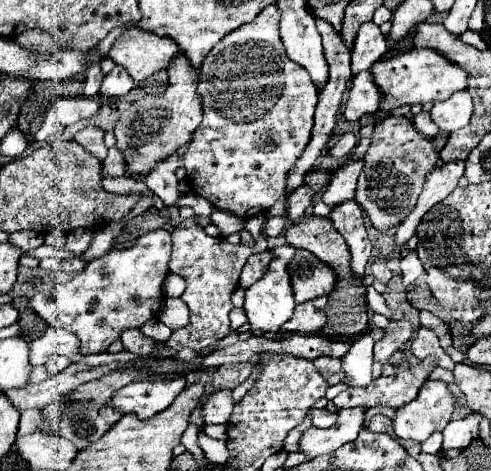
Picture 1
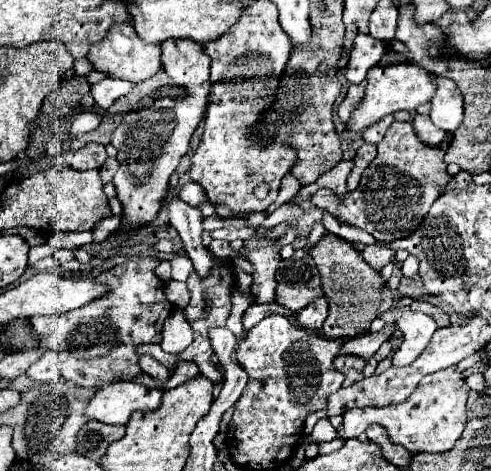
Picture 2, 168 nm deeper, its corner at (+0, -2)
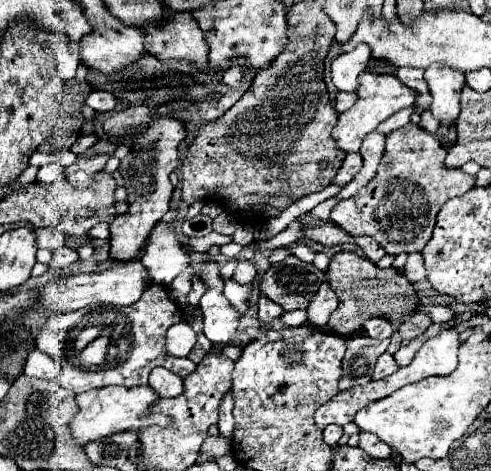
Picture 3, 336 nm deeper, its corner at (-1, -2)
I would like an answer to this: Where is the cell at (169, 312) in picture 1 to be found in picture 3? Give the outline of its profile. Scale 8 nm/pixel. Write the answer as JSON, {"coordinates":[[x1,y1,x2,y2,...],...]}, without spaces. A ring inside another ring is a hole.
{"coordinates":[[178,322,166,330,166,350,170,356,182,358,194,348,194,344,196,344,196,332,184,322]]}

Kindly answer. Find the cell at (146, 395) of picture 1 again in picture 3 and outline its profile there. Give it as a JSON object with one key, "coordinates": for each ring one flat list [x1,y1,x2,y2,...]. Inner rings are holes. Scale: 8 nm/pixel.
{"coordinates":[[104,386,98,390,88,390,76,396,76,402,80,406,80,412,74,416,70,422,70,430,74,438,78,440,80,446,84,446,90,440,96,440,98,436,114,434,114,432,124,432,124,430,138,430,144,426,166,426,168,418,162,414,152,414,148,416,146,410,158,400,158,394,150,386]]}

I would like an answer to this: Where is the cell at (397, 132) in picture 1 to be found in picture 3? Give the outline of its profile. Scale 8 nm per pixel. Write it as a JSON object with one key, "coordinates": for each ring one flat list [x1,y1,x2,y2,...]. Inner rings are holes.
{"coordinates":[[410,122,390,132,376,176,354,196,340,200,332,208,330,220,350,236,372,236,392,256,400,252,420,252,426,240,430,240,438,208,474,186,474,176,458,168,446,168,444,158,446,150,440,142,418,124]]}

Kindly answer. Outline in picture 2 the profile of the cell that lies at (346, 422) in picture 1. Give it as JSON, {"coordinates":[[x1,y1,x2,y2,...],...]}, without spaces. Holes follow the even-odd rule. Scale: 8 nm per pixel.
{"coordinates":[[451,366,447,370,421,378,421,382,413,390,413,394,401,404,391,404,391,406,383,406,383,408,375,408,375,406,353,408,353,410,345,412,343,428,337,434,341,438,355,438,361,432,365,432,371,424,379,424,387,430,389,440,397,446,403,446,409,454,447,452,453,448,453,444,459,440,459,436,465,428,467,398,469,398,469,386,465,382,465,376,461,372,457,372,457,366]]}

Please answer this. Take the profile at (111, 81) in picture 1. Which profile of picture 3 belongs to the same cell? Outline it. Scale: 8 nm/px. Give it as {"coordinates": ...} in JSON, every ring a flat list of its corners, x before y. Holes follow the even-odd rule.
{"coordinates":[[94,90,94,92,88,94,86,104,88,104,92,110,96,110,96,112,108,112,108,110,112,110,112,108,116,106,116,98,114,98,114,94,110,94,110,92]]}

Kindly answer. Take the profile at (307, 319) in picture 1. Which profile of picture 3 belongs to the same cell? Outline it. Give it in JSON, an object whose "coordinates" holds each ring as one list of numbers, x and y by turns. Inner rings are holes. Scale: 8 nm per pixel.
{"coordinates":[[324,282,324,284,320,286,320,290,316,292,314,300,310,302,308,310,306,310,306,312,308,312,308,322,310,322,312,326,324,328,326,322,328,322,328,318,330,318,330,314,336,310,336,306,338,306,338,298,336,298,336,294,330,290,330,286]]}

